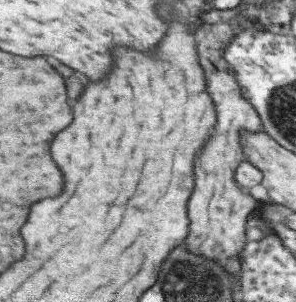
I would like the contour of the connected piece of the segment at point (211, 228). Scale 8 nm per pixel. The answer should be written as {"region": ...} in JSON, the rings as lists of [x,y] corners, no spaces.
{"region":[[[218,23],[206,27],[200,33],[206,35],[200,43],[200,65],[204,67],[208,79],[208,95],[212,95],[212,103],[216,103],[216,131],[209,135],[204,151],[200,151],[200,159],[196,159],[196,187],[187,202],[187,218],[191,219],[191,227],[183,247],[190,253],[224,265],[226,259],[242,252],[244,223],[248,213],[256,207],[256,201],[252,203],[252,197],[244,195],[236,187],[232,175],[238,169],[236,165],[242,161],[240,144],[243,132],[252,133],[262,129],[262,121],[248,100],[244,105],[237,79],[230,73],[230,64],[226,65],[220,57],[226,43],[218,43]]]}

